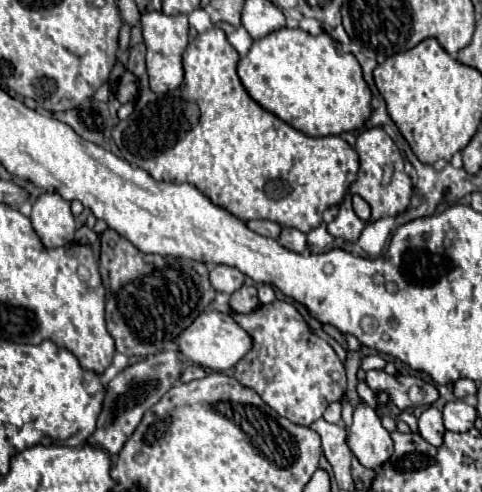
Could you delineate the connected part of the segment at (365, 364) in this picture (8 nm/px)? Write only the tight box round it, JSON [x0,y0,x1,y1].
[361,355,385,371]

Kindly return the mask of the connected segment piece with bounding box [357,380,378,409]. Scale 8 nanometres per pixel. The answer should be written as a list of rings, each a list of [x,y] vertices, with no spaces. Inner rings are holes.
[[[364,380],[358,381],[357,393],[370,407],[375,409],[378,406],[375,393],[368,387]]]

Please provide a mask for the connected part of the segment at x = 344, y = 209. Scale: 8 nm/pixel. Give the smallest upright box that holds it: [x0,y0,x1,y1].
[327,195,365,241]

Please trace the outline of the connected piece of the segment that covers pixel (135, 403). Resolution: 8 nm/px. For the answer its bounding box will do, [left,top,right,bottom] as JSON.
[87,347,183,455]

